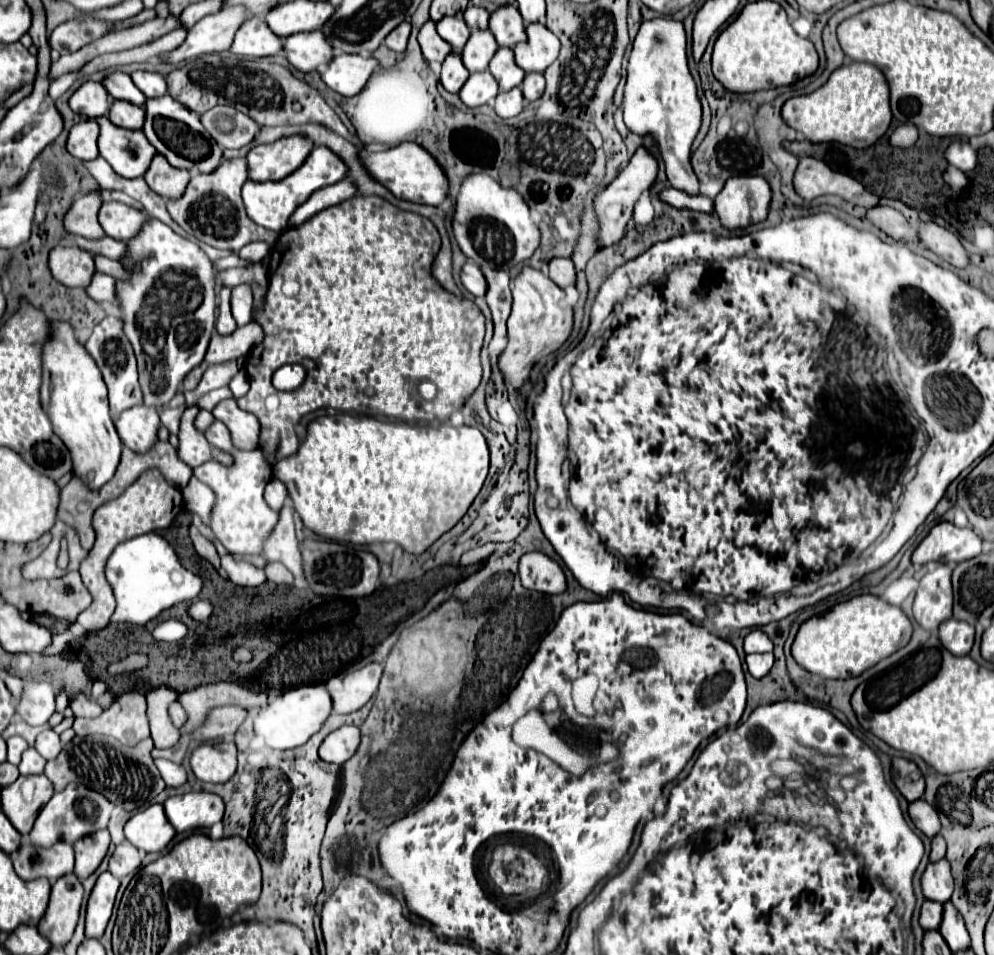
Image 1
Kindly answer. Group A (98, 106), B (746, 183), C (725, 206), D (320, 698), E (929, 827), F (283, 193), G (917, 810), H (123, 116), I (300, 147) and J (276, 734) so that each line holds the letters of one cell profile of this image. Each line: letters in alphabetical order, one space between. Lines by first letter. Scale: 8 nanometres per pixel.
A
B C
D J
E G
F
H
I

